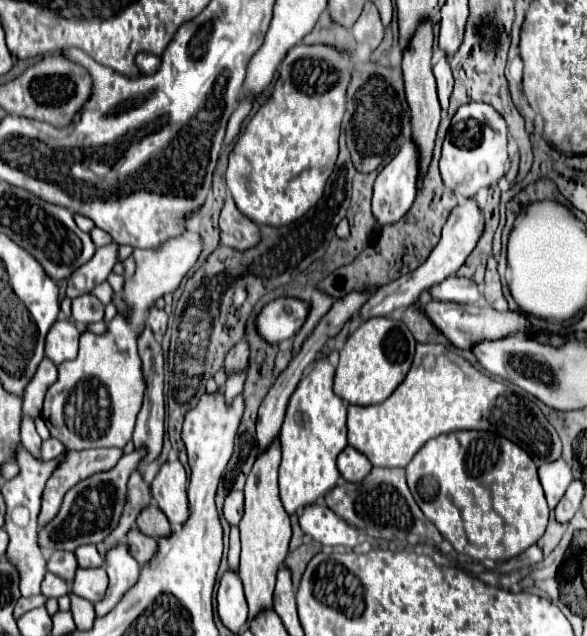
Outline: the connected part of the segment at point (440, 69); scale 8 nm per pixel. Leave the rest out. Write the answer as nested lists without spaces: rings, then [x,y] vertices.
[[[441,56],[439,62],[433,66],[433,70],[435,70],[435,78],[437,78],[437,92],[439,92],[441,108],[447,110],[449,96],[453,90],[453,76],[451,76],[451,68],[449,68],[449,58]]]

